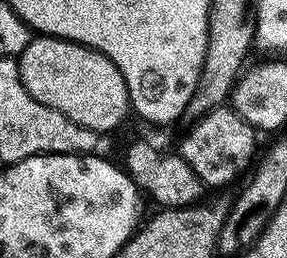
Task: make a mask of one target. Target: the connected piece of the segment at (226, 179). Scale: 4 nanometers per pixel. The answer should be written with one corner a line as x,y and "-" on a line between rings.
224,107
211,111
192,128
193,130
181,141
179,156
196,171
199,179
210,190
231,185
245,172
248,174
254,168
259,157
259,150
257,151
259,133
237,114
236,109

